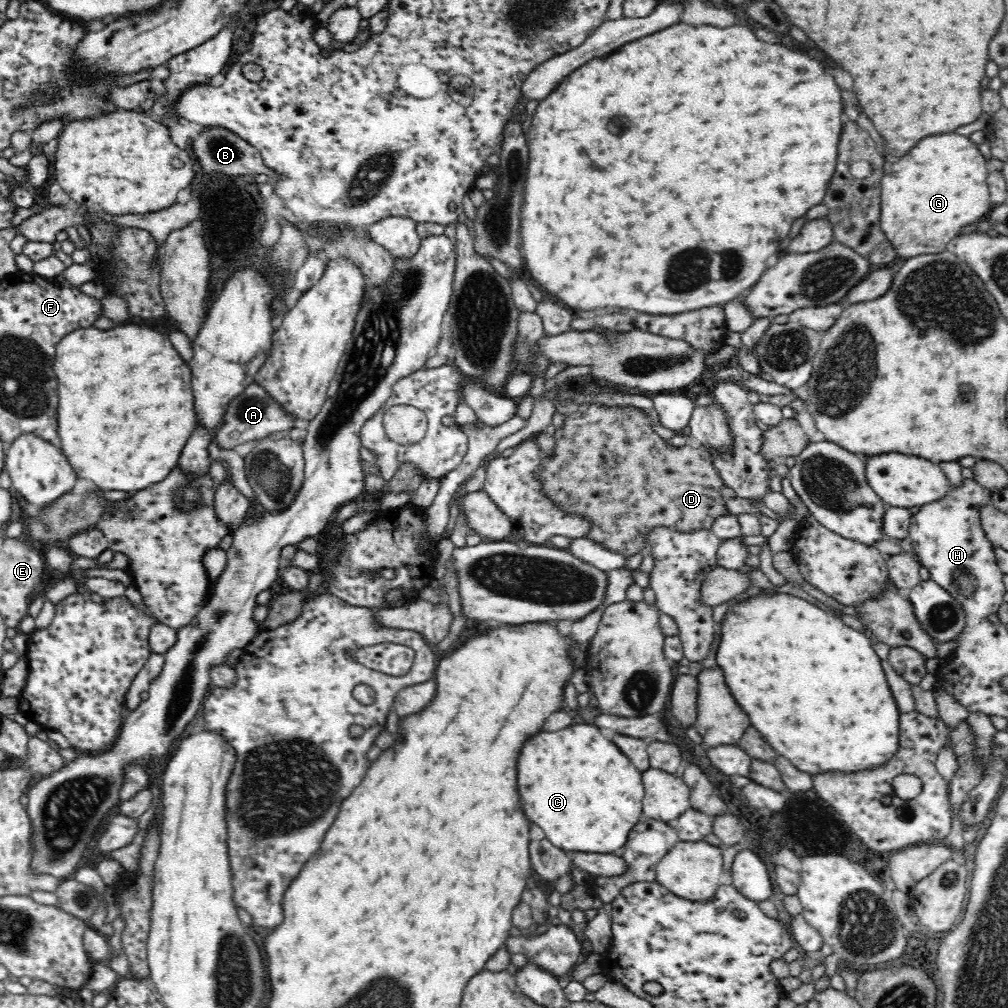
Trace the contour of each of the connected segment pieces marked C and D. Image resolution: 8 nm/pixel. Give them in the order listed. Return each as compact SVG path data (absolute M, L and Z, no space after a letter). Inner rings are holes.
M572 724L558 732L542 732L520 754L518 790L524 814L542 829L546 840L567 853L610 854L626 844L630 832L643 819L644 784L640 770L616 746L604 738L596 725Z
M580 404L577 406L576 412L572 413L568 418L565 418L565 425L563 429L557 430L555 434L554 456L552 458L542 458L542 468L538 470L540 479L544 483L546 493L550 495L550 499L554 499L558 505L564 507L566 511L574 514L584 515L588 519L592 519L594 523L594 530L590 532L590 538L606 545L612 551L616 551L627 557L631 554L637 553L645 549L645 532L652 527L666 525L674 527L684 532L694 532L700 529L710 529L714 519L721 514L728 513L730 510L725 508L725 499L720 495L720 489L724 485L718 472L714 470L712 464L712 457L706 450L705 445L698 449L691 447L681 447L677 449L669 449L666 447L664 439L661 439L652 431L650 419L641 410L635 408L602 408L601 406L587 406L587 404Z

